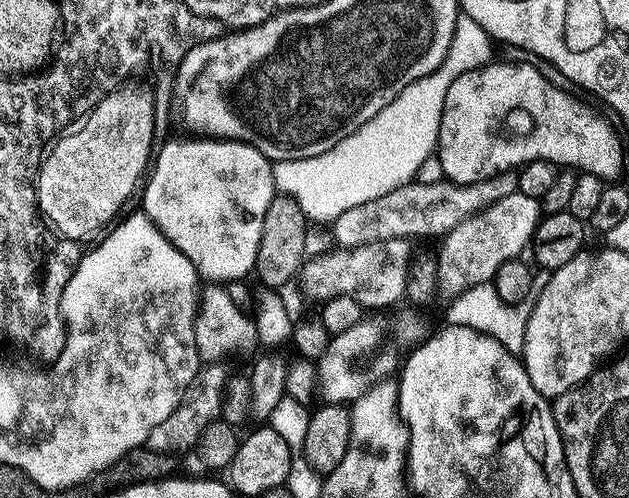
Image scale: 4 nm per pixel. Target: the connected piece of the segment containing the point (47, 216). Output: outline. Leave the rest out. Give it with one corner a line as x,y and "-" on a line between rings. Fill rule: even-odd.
125,92
103,98
84,118
79,131
62,134
50,146
37,169
40,214
64,239
83,241
101,227
106,228
146,174
153,155
153,133
157,130
154,96

